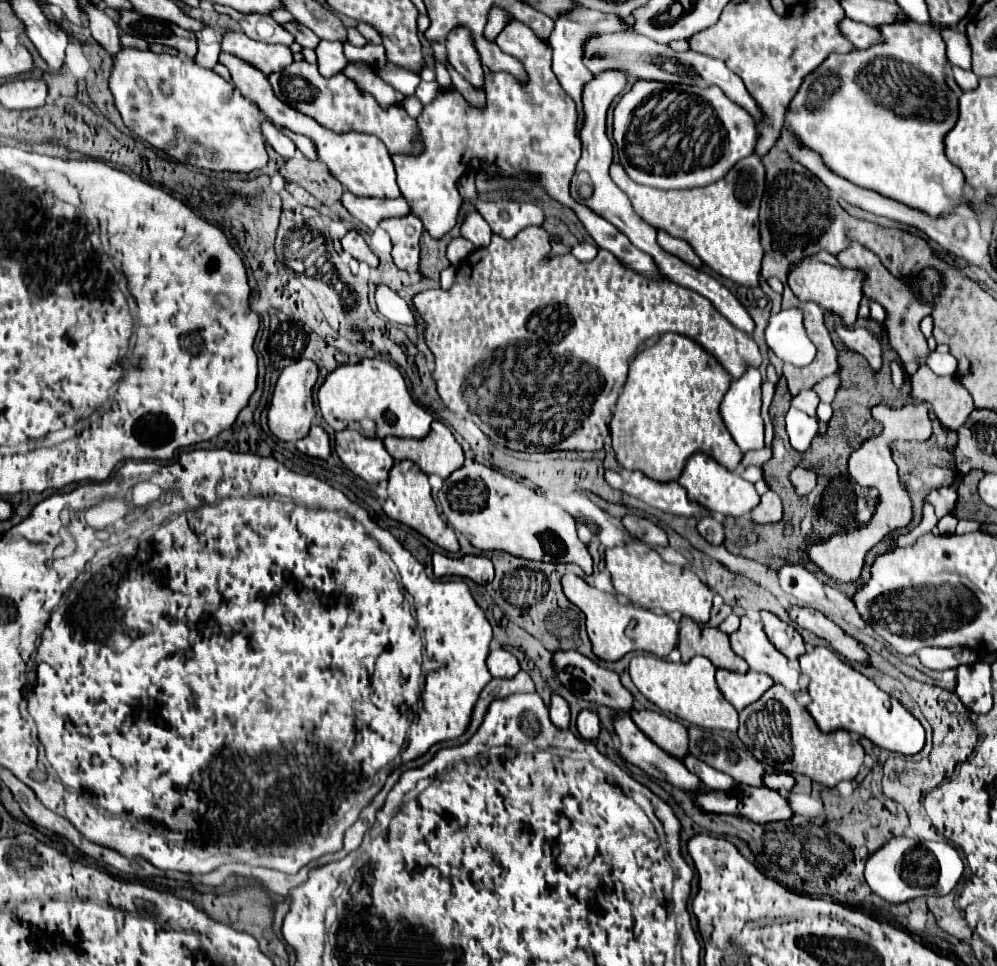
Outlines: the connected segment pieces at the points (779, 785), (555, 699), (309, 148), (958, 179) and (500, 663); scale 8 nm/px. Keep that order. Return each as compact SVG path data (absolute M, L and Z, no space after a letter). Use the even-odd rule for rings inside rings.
M764 774L762 782L772 790L790 790L794 786L794 778L790 774Z
M552 694L552 704L550 704L550 720L556 728L560 730L566 730L568 728L568 722L570 722L570 708L568 708L568 702L558 696L558 694Z
M284 128L282 130L288 138L292 138L292 142L296 144L296 148L306 156L306 158L310 158L310 160L318 160L318 154L316 154L316 146L314 146L314 142L308 138L308 136L302 136L302 134L296 134L296 132L292 132L292 130L288 130L288 128Z
M916 22L882 26L880 32L884 44L850 54L830 54L818 70L808 74L786 110L784 128L844 180L886 194L930 216L956 210L962 204L964 174L946 158L942 142L958 118L958 100L944 82L946 44L934 28Z
M494 650L488 656L488 670L494 678L514 678L520 672L518 660L506 650Z

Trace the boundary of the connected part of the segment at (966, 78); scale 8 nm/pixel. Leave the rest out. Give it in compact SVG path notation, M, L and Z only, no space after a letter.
M952 66L952 70L954 70L954 80L956 80L956 84L962 88L962 92L968 92L968 90L972 90L972 88L978 84L978 78L976 78L974 72L962 70L962 68L958 68L958 66Z

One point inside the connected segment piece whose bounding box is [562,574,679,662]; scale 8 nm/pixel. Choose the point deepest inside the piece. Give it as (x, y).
(615, 625)

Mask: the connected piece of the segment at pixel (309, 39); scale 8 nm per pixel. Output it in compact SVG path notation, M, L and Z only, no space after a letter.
M294 22L294 24L284 24L284 28L292 30L296 42L298 42L300 46L304 46L304 48L312 48L312 50L314 50L314 48L318 46L318 42L320 42L320 38L312 34L312 30L308 30L306 26L300 26L300 24L296 24L296 22Z

